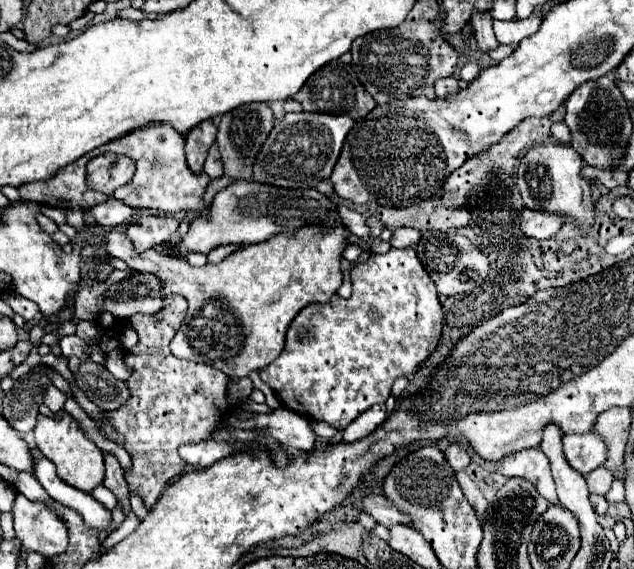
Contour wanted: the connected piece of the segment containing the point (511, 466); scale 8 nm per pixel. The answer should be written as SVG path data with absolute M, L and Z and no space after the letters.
M527 448L523 452L515 452L509 458L503 458L499 462L499 470L505 476L523 476L529 482L533 482L543 494L543 498L549 500L549 504L559 504L555 494L555 484L551 478L549 460L539 448Z

